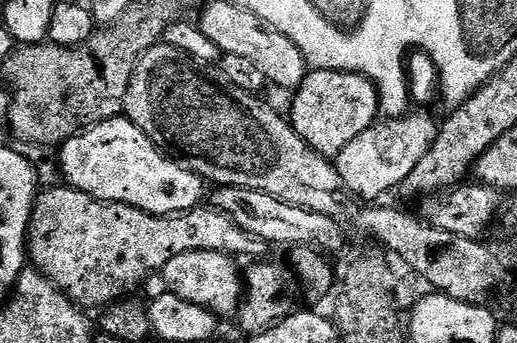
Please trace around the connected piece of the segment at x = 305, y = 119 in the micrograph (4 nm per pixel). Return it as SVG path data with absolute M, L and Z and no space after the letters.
M309 70L302 85L295 88L293 95L296 96L292 99L292 115L290 114L292 128L296 130L298 137L302 137L302 141L306 141L306 145L313 147L319 155L335 157L342 149L346 149L346 145L350 145L350 141L354 141L354 137L358 137L358 133L370 129L381 114L380 94L372 80L365 75L355 75L349 71Z

